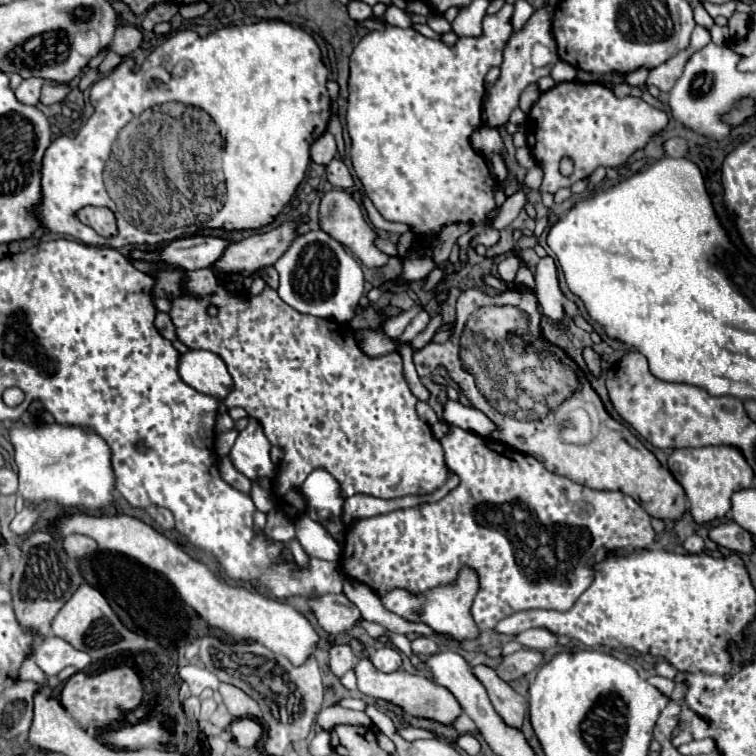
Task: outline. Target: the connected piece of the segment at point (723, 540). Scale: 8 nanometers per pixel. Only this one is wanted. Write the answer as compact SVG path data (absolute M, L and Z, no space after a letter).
M721 523L721 525L715 525L709 531L709 539L715 541L717 545L727 547L727 549L737 551L737 553L751 553L755 549L753 547L751 533L745 531L743 527L739 527L737 523Z

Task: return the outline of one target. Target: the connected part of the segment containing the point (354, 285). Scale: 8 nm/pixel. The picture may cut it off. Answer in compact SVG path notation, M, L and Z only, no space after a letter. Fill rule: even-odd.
M309 231L299 235L289 251L275 263L279 273L279 297L299 313L349 323L357 315L359 299L363 297L363 271L359 263L325 231Z

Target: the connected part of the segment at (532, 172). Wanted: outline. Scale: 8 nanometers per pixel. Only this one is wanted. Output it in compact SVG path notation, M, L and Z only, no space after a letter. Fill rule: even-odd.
M534 166L528 170L525 177L525 183L530 189L538 189L541 185L542 179L543 171L541 171L540 167Z

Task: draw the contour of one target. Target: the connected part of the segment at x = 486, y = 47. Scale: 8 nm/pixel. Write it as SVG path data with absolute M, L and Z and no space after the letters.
M507 3L499 13L495 15L487 15L483 19L483 35L481 37L465 37L459 39L455 43L455 47L447 47L443 41L437 39L427 39L423 37L419 31L415 29L399 29L393 25L385 25L383 31L371 31L367 33L359 45L355 47L353 55L350 55L349 65L349 107L347 107L346 121L347 131L351 137L351 161L353 161L353 169L357 173L357 177L361 179L361 183L365 183L365 191L369 195L369 199L373 201L373 205L377 207L377 211L387 219L387 221L399 221L399 223L407 223L411 225L411 229L415 233L425 233L429 237L437 235L437 231L447 225L447 223L455 223L455 221L467 221L467 223L477 223L481 221L493 207L493 189L495 189L495 179L491 175L491 169L487 165L487 161L471 147L471 133L475 129L479 129L483 125L481 121L481 105L483 105L483 95L485 95L485 87L483 87L483 79L487 75L487 71L495 65L501 65L501 47L505 47L507 39L511 37L513 29L511 29L511 15L513 15L513 3Z

